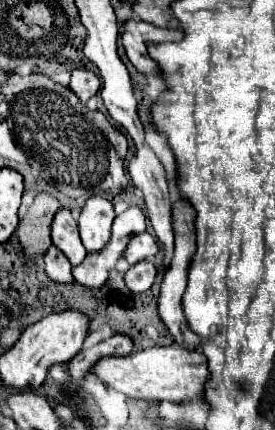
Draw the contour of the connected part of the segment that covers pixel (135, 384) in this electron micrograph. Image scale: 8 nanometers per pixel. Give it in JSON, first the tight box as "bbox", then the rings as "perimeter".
{"bbox":[93,348,207,402],"perimeter":[[[147,348],[127,356],[105,356],[93,368],[101,382],[123,392],[135,400],[169,400],[169,402],[191,402],[203,394],[203,384],[207,380],[207,360],[201,352],[187,352],[185,348]]]}

